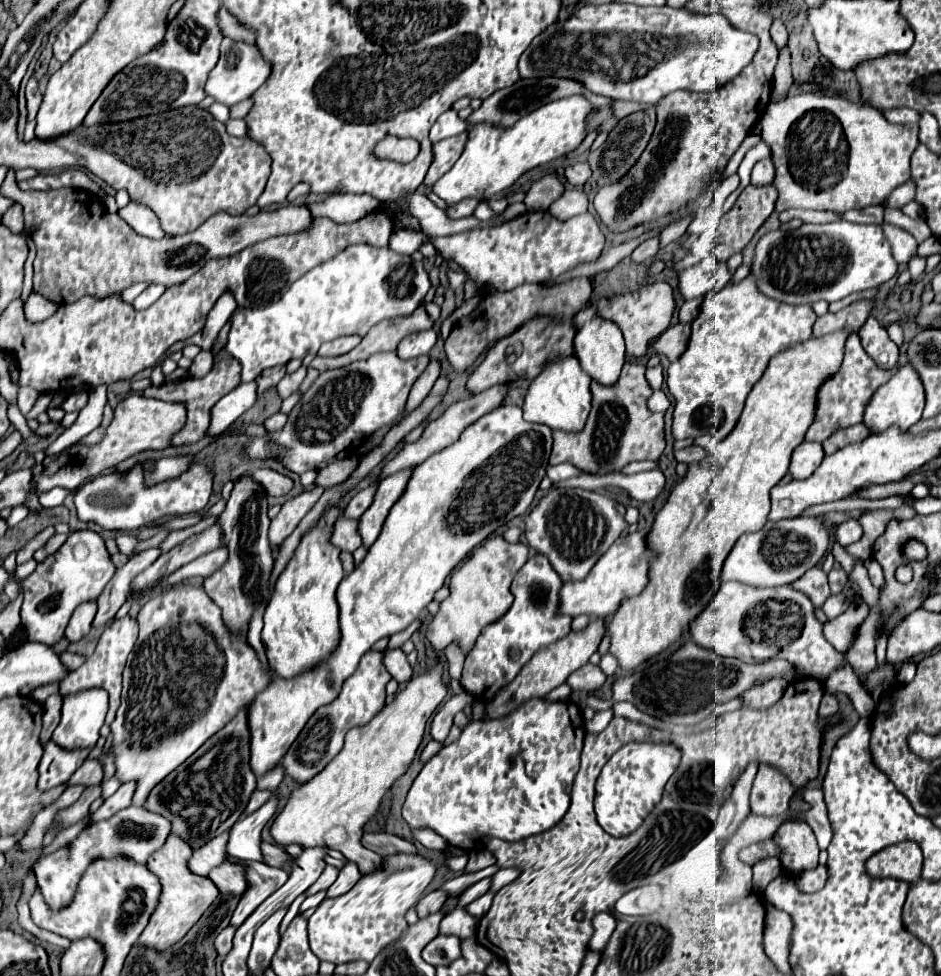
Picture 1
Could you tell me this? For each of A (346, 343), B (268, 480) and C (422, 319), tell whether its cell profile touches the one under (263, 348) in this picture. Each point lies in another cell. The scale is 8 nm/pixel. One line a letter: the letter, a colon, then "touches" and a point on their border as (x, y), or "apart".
A: touches (337, 338)
B: apart
C: touches (393, 318)

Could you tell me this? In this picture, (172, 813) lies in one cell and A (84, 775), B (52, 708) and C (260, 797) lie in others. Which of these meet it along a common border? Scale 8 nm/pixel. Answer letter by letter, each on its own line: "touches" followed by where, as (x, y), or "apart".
A: apart
B: apart
C: touches (249, 799)

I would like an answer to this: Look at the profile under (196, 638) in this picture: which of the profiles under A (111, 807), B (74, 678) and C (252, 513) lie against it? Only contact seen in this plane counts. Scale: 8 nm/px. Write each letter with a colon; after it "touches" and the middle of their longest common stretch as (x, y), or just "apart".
A: touches (133, 790)
B: touches (133, 646)
C: touches (221, 612)

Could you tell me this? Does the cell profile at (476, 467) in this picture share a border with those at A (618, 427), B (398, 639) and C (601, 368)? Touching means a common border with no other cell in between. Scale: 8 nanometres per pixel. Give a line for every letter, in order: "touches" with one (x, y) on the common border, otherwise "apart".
A: touches (551, 447)
B: touches (406, 627)
C: apart

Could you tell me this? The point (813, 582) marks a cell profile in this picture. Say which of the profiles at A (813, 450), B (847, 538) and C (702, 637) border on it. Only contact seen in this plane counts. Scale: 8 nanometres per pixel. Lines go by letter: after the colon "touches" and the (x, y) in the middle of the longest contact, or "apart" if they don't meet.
A: apart
B: apart
C: touches (804, 594)

